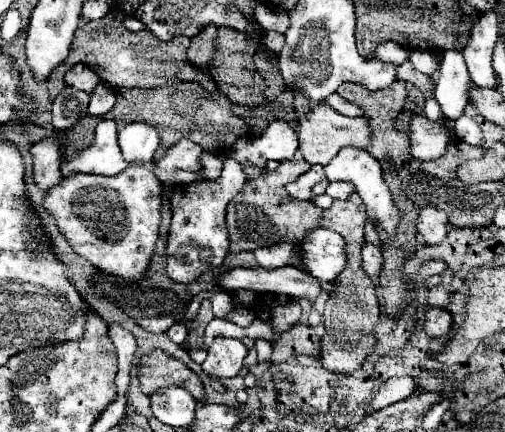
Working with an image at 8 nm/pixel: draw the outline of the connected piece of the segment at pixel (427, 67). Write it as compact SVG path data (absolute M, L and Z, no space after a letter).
M420 49L410 51L410 63L414 63L414 67L416 67L420 73L438 75L440 63L438 63L436 57L434 57L432 53L428 53L428 51L420 51Z

